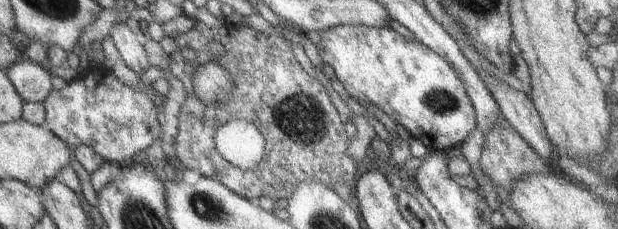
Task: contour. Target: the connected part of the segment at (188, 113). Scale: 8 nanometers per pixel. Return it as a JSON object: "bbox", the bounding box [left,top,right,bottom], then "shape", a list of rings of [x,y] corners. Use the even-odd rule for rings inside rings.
{"bbox":[170,20,358,202],"shape":[[[196,20],[194,27],[190,28],[188,32],[180,32],[177,28],[173,28],[173,36],[178,48],[174,54],[170,55],[170,72],[186,88],[184,102],[182,102],[180,114],[178,114],[178,134],[176,134],[172,146],[175,160],[179,160],[186,169],[193,169],[204,177],[218,180],[231,192],[253,202],[257,202],[261,197],[269,197],[276,202],[282,202],[288,197],[292,184],[296,184],[302,178],[314,178],[330,188],[334,188],[335,184],[353,186],[358,176],[357,163],[347,152],[350,138],[345,132],[343,118],[332,104],[326,88],[315,78],[309,76],[299,64],[294,56],[290,40],[280,34],[268,35],[248,25],[232,24],[229,21],[220,27],[210,28]],[[211,41],[216,41],[224,46],[222,56],[218,55],[215,58],[210,53],[208,43]],[[182,48],[193,50],[196,53],[196,59],[187,62],[180,53]],[[208,62],[216,62],[224,70],[227,69],[232,82],[234,82],[230,98],[218,106],[202,104],[202,100],[194,92],[194,72]],[[230,120],[246,120],[252,122],[260,130],[265,141],[265,150],[262,161],[258,162],[254,168],[248,170],[237,168],[224,160],[216,151],[214,145],[216,130],[222,128],[224,124],[228,124]]]}

